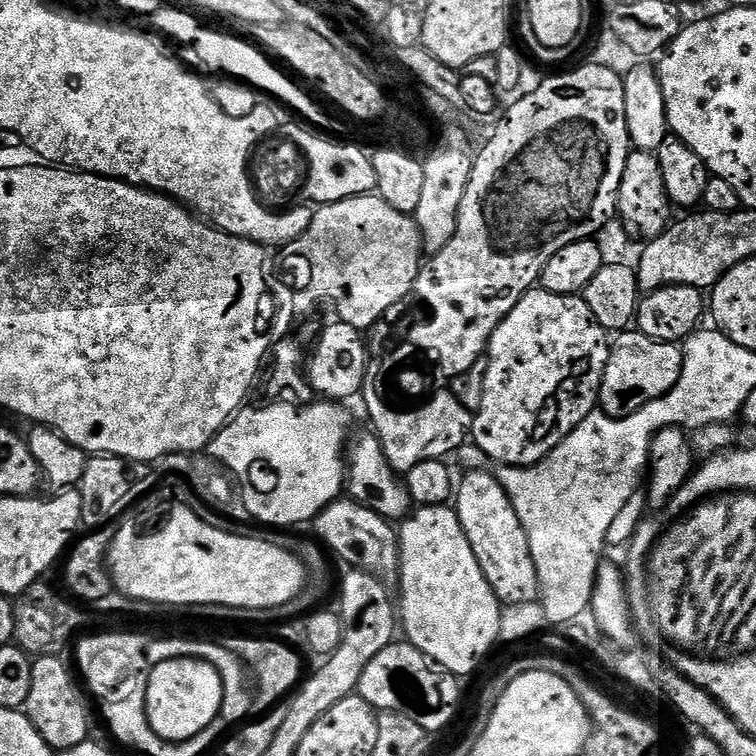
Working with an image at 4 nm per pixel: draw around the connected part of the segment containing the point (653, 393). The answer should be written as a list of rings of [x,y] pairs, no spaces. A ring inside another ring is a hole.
[[[625,330],[615,337],[614,347],[609,351],[606,370],[600,387],[600,398],[598,401],[599,411],[604,412],[610,418],[626,418],[642,406],[654,402],[665,396],[678,382],[678,378],[684,369],[684,353],[680,344],[663,344],[654,338],[646,338],[639,330]]]

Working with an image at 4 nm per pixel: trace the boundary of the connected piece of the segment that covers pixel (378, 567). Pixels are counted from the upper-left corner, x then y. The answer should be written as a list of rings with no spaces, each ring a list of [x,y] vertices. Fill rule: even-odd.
[[[341,498],[328,504],[316,515],[315,539],[333,557],[345,560],[348,566],[385,582],[395,581],[400,575],[400,542],[398,532],[389,521],[382,519],[374,510],[362,506],[351,498]]]

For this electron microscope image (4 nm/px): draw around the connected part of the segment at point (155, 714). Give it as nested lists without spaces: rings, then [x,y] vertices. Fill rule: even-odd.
[[[188,654],[177,660],[159,661],[153,668],[156,669],[148,672],[148,721],[154,734],[162,740],[195,741],[204,733],[206,726],[210,726],[210,722],[218,719],[220,708],[225,707],[220,669],[210,666],[202,658],[191,660]]]

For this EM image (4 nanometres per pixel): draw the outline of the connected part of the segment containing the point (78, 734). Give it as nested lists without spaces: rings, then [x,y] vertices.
[[[41,656],[33,659],[30,698],[26,705],[28,721],[38,730],[38,734],[42,734],[42,738],[53,750],[73,748],[90,736],[88,708],[62,661],[60,656]]]

